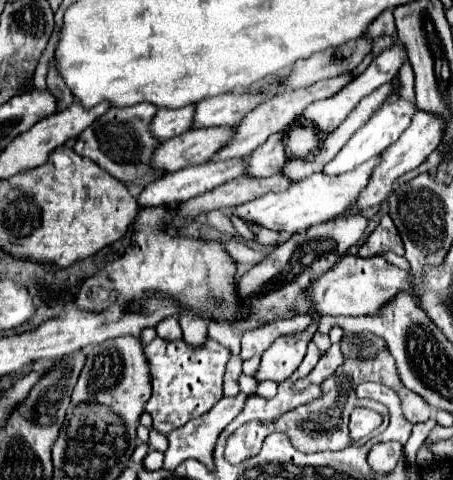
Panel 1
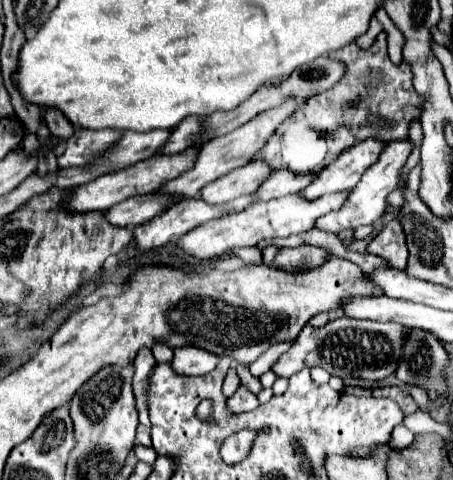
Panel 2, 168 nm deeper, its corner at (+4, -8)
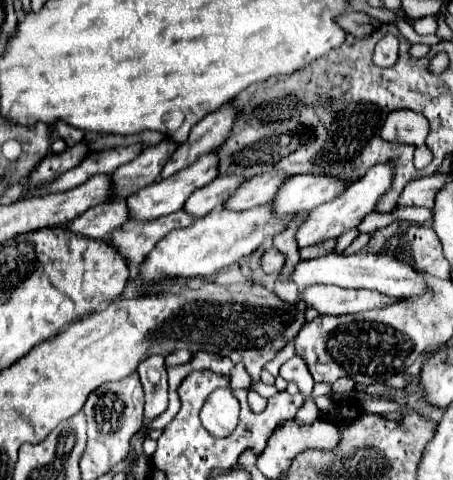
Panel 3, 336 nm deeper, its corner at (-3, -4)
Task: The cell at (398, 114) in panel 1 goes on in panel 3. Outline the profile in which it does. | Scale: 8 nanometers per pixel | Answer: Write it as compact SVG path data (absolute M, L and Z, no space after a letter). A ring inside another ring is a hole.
M292 176L276 196L274 208L280 214L314 210L340 196L348 182L340 176Z

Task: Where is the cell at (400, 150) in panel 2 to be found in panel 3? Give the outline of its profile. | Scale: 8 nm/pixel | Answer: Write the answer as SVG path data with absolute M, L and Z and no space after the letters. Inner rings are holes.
M390 160L388 164L376 164L366 172L366 176L352 182L344 190L344 196L336 196L336 200L332 200L328 204L322 204L320 208L314 208L310 212L308 220L304 220L302 226L298 228L298 234L296 234L298 248L312 246L312 244L318 244L318 242L328 240L328 238L338 238L342 232L356 228L364 220L366 214L376 210L378 200L390 190L392 178L394 178L394 168L396 168L396 160Z

